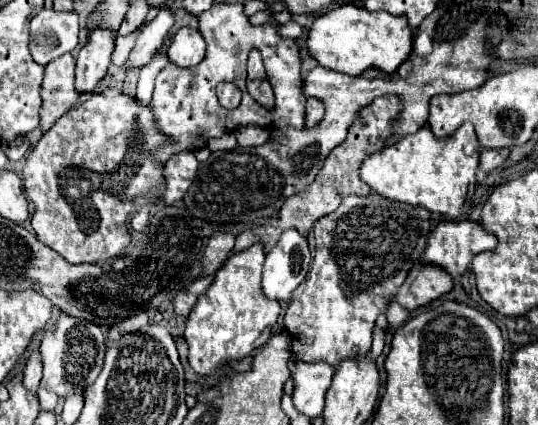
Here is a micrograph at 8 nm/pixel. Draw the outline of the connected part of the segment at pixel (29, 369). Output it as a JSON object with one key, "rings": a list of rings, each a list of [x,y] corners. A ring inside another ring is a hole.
{"rings":[[[39,347],[31,351],[27,363],[25,363],[25,387],[31,391],[37,391],[39,381],[41,381],[41,357],[39,357]]]}

